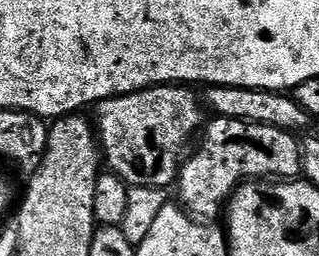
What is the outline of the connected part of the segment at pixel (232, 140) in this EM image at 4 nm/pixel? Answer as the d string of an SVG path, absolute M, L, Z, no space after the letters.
M215 117L206 122L198 141L195 154L182 162L177 178L178 200L196 219L215 219L218 213L220 216L236 189L248 181L295 179L303 171L303 146L289 129Z

